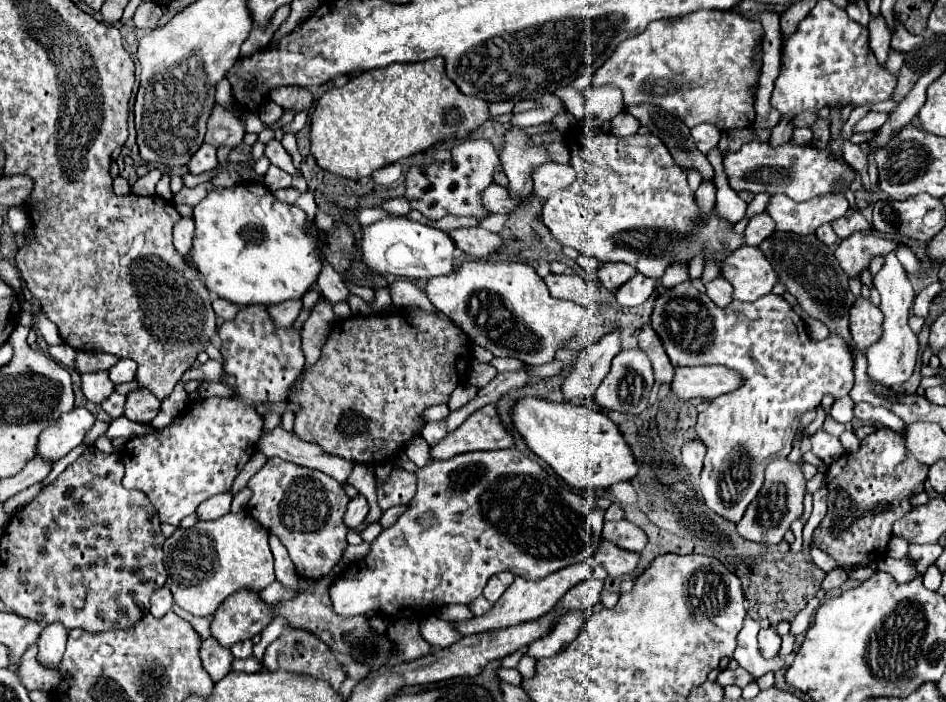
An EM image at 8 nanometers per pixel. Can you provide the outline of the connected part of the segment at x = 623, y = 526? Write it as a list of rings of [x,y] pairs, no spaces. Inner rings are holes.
[[[629,519],[605,523],[603,537],[607,541],[615,543],[617,547],[623,547],[623,549],[629,549],[629,551],[637,551],[637,553],[647,545],[647,535],[637,525],[633,525]]]

